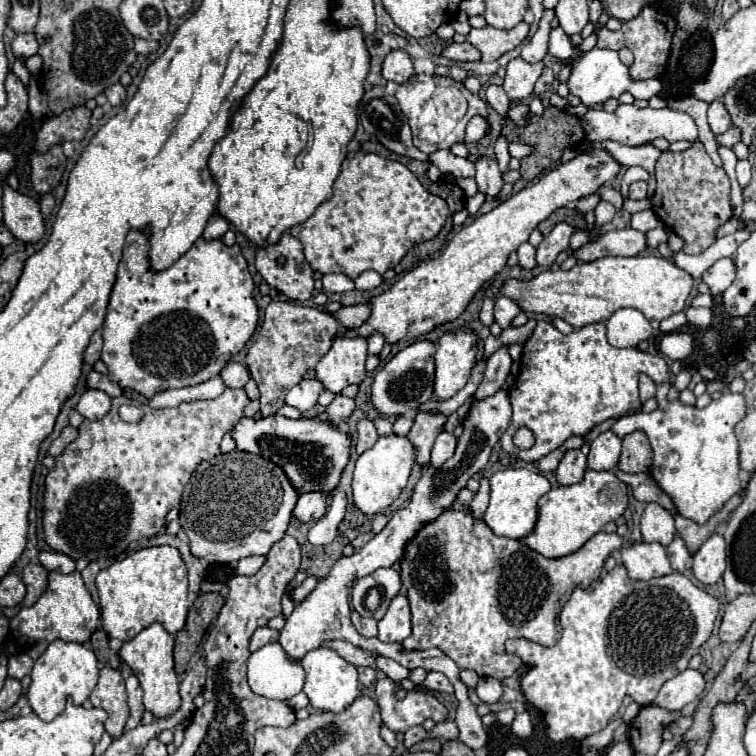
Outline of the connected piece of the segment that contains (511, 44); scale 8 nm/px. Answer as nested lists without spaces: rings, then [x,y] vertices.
[[[520,22],[518,26],[514,26],[510,30],[498,30],[492,26],[486,26],[482,30],[472,28],[470,34],[466,36],[466,40],[480,50],[482,62],[494,62],[508,50],[516,48],[526,36],[528,36],[528,24]]]

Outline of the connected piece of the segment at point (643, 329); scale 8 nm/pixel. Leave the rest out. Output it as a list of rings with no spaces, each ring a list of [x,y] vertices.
[[[620,308],[606,320],[608,342],[616,348],[634,348],[652,336],[652,326],[636,308]]]

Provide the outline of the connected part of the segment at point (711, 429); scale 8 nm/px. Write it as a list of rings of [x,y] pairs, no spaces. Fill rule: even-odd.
[[[664,382],[656,390],[658,410],[654,410],[650,414],[636,412],[634,416],[632,414],[630,416],[622,416],[612,426],[612,432],[618,438],[624,438],[624,434],[628,434],[628,432],[644,430],[648,440],[650,440],[650,444],[652,444],[652,450],[654,450],[654,468],[650,470],[652,478],[658,482],[658,486],[666,494],[672,496],[680,516],[690,518],[690,520],[694,520],[698,524],[704,524],[716,510],[720,510],[734,494],[738,494],[742,490],[740,478],[738,478],[738,472],[740,472],[740,466],[738,466],[738,440],[736,440],[736,434],[734,434],[734,426],[736,426],[736,422],[740,422],[740,418],[744,418],[744,414],[748,414],[746,400],[744,400],[742,394],[726,392],[718,400],[712,400],[708,404],[708,408],[698,410],[696,406],[680,404],[680,400],[668,402],[666,400],[668,388],[670,388],[670,384]]]

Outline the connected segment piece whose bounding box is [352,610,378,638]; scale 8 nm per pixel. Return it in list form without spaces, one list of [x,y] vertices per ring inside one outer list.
[[[352,610],[352,624],[354,628],[358,630],[358,634],[366,636],[366,638],[372,638],[376,636],[376,620],[374,618],[362,618],[360,614],[356,614],[356,610]]]

